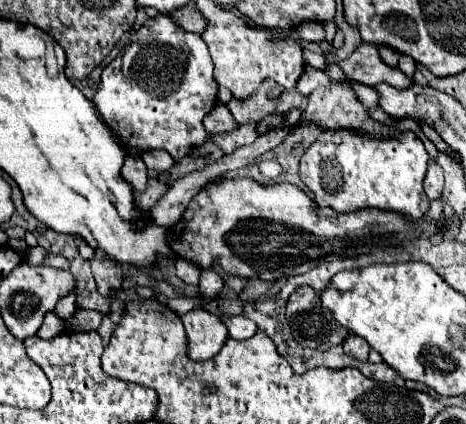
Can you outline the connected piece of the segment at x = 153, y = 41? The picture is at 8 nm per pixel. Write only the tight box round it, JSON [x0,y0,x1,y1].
[94,16,218,160]

